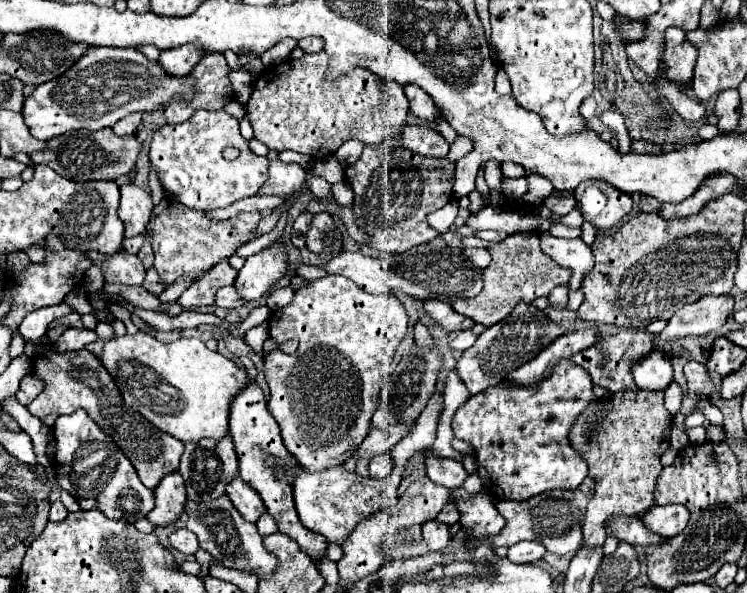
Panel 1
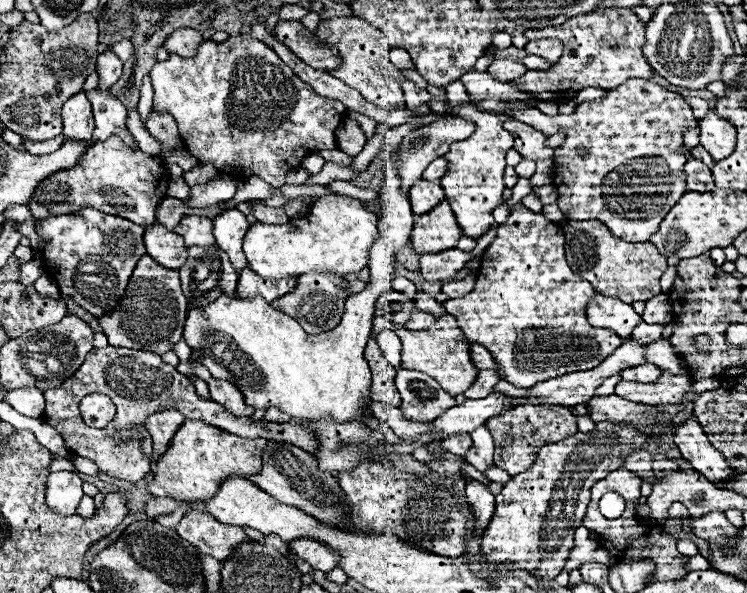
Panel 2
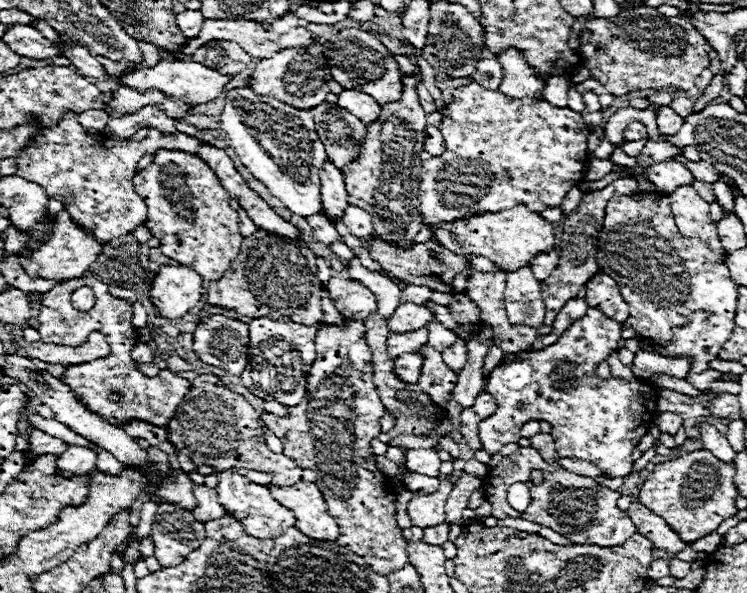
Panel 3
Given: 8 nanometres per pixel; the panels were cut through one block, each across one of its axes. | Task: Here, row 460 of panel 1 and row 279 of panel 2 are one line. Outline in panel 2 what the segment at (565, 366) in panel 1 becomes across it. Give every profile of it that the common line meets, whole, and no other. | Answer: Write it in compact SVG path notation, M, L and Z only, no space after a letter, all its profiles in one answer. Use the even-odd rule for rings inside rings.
M516 204L504 224L496 228L496 240L486 248L476 276L476 286L464 298L448 300L448 314L458 320L468 342L482 344L496 360L498 376L516 388L532 388L552 376L596 368L608 358L622 338L606 328L592 328L586 320L586 302L596 294L588 280L574 274L564 258L564 232L558 224L534 214L522 204Z

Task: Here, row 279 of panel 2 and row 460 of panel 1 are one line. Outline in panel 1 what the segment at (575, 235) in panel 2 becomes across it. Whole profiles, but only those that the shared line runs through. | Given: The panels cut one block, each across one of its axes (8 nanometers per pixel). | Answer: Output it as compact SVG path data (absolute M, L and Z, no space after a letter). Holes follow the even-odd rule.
M624 390L624 392L608 392L604 398L592 400L582 414L574 420L568 442L574 450L580 452L584 462L588 464L588 476L596 482L596 490L592 500L588 502L586 518L584 518L584 544L598 546L606 540L606 524L614 514L630 514L636 516L642 510L652 506L656 480L662 472L660 456L670 446L670 424L672 414L664 406L664 392L662 390Z

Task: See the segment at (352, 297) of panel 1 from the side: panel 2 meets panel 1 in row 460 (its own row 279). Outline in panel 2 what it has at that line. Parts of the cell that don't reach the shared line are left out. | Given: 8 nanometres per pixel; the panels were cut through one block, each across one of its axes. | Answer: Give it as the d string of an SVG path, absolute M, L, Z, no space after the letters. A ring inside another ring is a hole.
M310 272L310 274L304 274L298 278L298 286L294 288L294 292L290 292L288 296L282 296L280 300L274 300L272 308L294 318L304 328L304 332L322 334L326 330L332 330L338 326L342 312L344 312L344 302L348 296L350 294L346 292L346 278L340 278L334 274Z

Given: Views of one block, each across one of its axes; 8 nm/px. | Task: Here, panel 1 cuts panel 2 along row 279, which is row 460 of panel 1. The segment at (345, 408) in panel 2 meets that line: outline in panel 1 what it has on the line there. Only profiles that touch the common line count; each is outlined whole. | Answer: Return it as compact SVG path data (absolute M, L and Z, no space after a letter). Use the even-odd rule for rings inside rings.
M386 452L386 454L378 454L370 460L370 478L386 478L394 468L394 462L392 462L392 456Z

